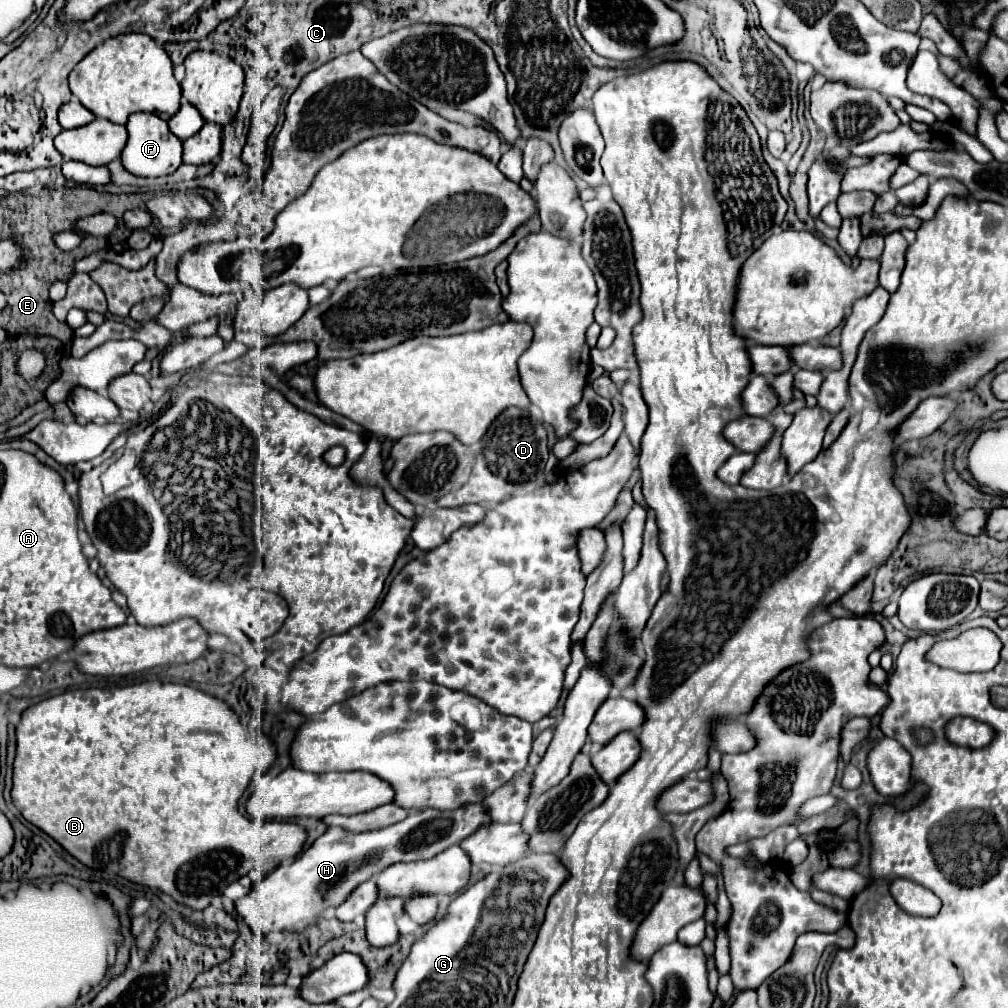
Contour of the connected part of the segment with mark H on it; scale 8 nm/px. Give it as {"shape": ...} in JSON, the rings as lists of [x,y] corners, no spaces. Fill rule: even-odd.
{"shape":[[[468,804],[456,810],[420,810],[408,814],[402,822],[388,828],[350,834],[342,828],[328,828],[302,856],[290,864],[278,866],[272,874],[252,890],[234,902],[238,916],[248,924],[248,928],[258,936],[268,936],[272,930],[278,932],[298,932],[316,924],[326,908],[338,908],[358,884],[370,880],[376,872],[398,864],[428,860],[442,850],[460,844],[482,824],[488,824],[490,816],[482,804]]]}

